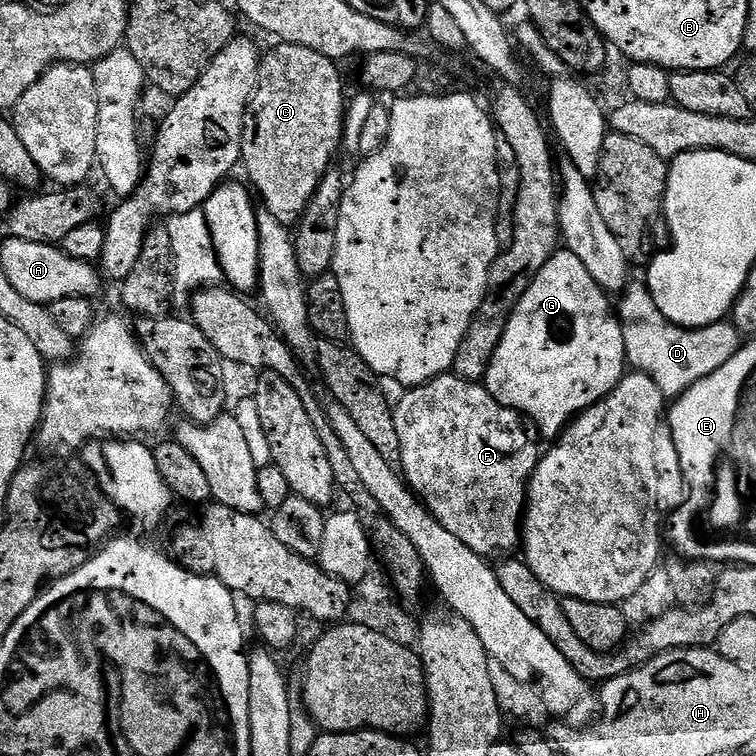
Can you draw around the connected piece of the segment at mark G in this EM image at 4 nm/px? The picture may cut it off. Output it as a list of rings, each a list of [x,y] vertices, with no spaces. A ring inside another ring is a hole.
[[[557,250],[546,266],[538,270],[526,294],[522,294],[506,326],[506,334],[502,334],[502,342],[494,350],[494,358],[482,381],[484,387],[503,408],[515,408],[529,421],[532,419],[548,442],[555,441],[573,418],[610,394],[626,375],[620,317],[614,311],[613,301],[611,304],[608,300],[611,300],[609,293],[590,278],[590,270],[582,266],[578,254]]]

